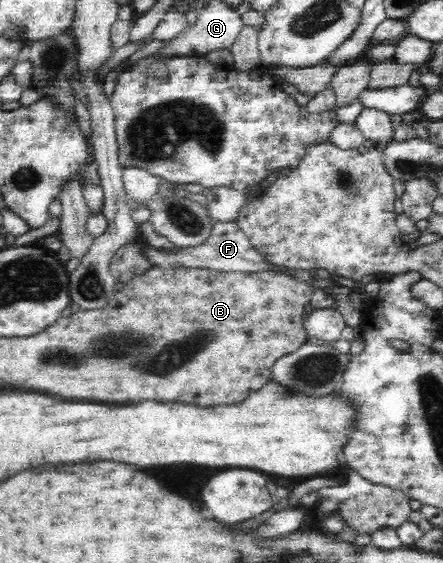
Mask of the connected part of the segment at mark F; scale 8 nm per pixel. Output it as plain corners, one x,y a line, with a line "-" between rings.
236,222
232,223
215,223
212,226
211,234
206,241
200,245
180,248
178,250
168,252
160,252
146,245
148,258
152,259
154,265
164,267
167,265
188,266
208,268
214,271
243,271
253,272
262,270
271,270
272,265
265,261
258,251
252,248
246,234
238,227

